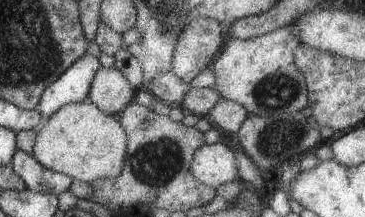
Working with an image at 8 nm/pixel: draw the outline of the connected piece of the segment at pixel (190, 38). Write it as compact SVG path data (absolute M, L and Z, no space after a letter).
M195 17L179 31L170 70L184 83L189 83L211 64L225 40L225 29L217 20Z

